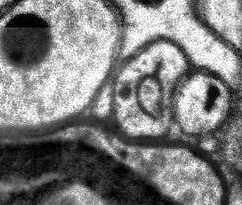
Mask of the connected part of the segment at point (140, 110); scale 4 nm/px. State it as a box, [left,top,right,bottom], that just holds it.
[113,42,188,142]

